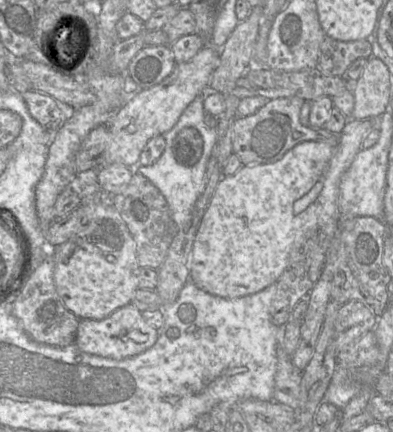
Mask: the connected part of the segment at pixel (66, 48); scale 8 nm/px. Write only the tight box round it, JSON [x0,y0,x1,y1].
[48,19,87,71]

